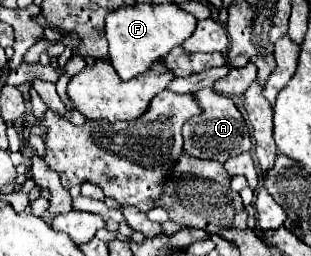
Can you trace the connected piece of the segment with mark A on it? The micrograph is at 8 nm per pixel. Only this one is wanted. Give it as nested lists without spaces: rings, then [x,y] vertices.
[[[202,89],[194,93],[202,113],[196,115],[194,119],[188,119],[182,127],[182,137],[184,137],[184,151],[190,157],[196,159],[214,159],[218,163],[224,163],[230,157],[236,157],[240,153],[246,153],[252,149],[250,143],[250,133],[244,123],[242,113],[236,109],[234,101],[230,97],[224,97],[216,93],[214,89]]]

